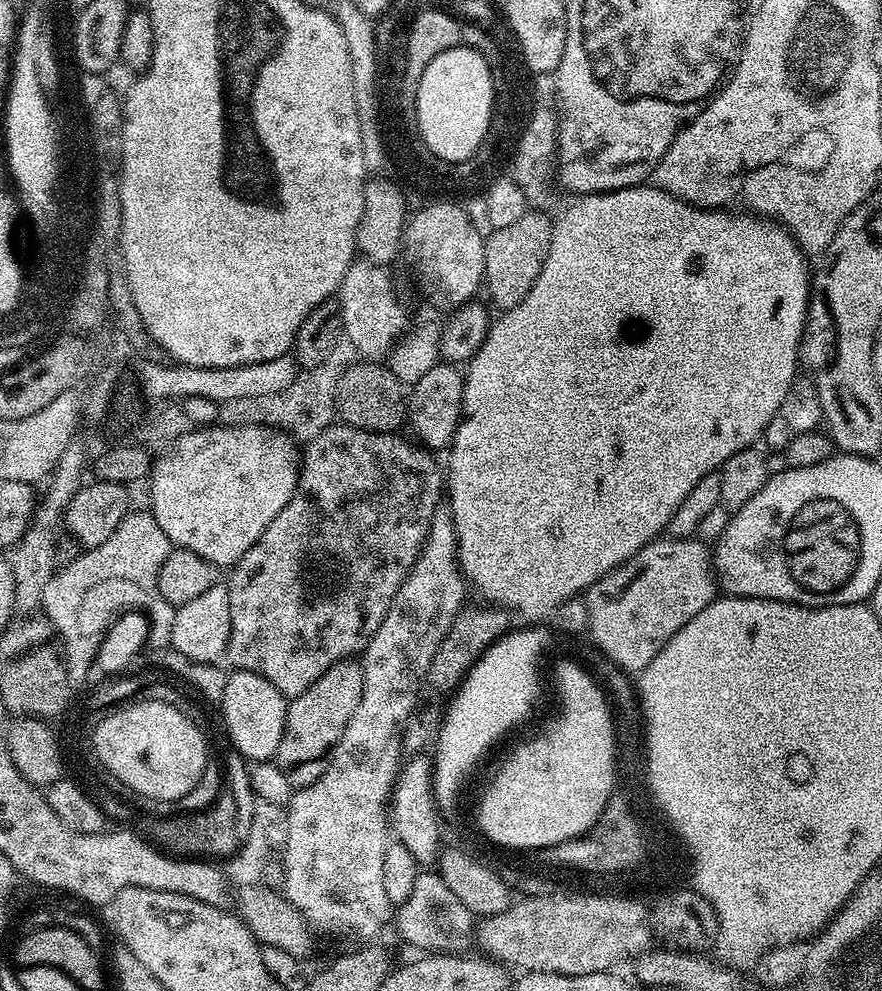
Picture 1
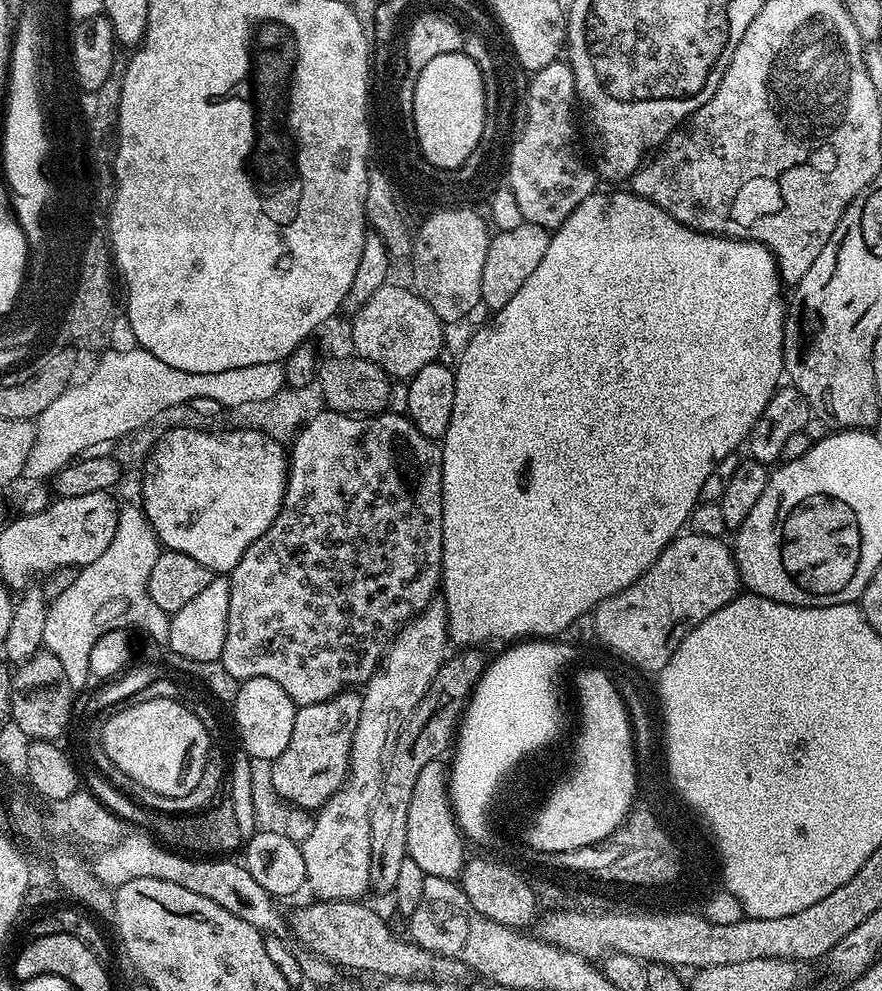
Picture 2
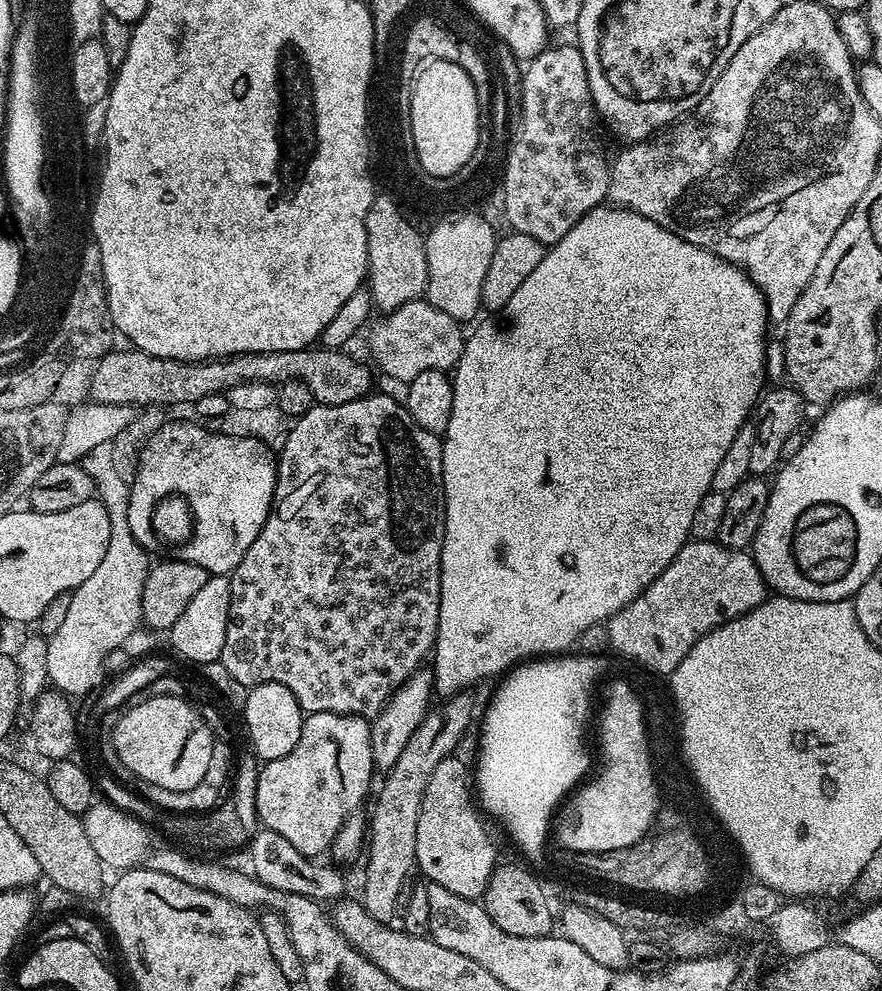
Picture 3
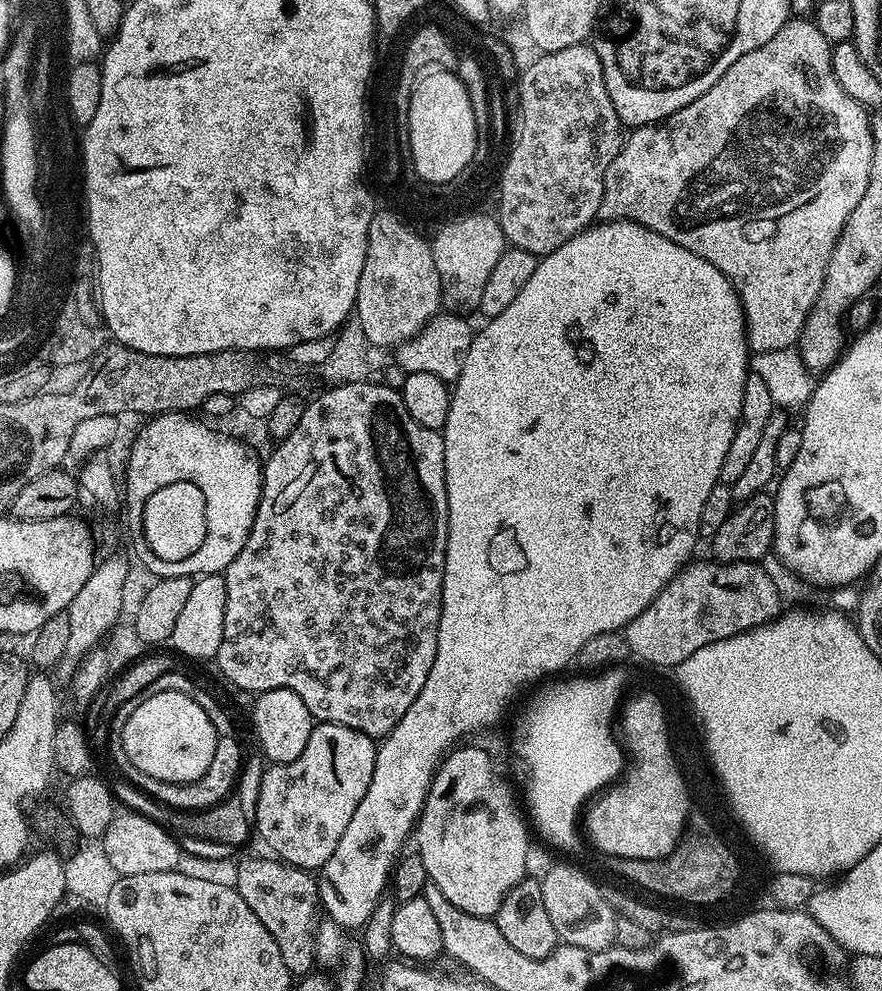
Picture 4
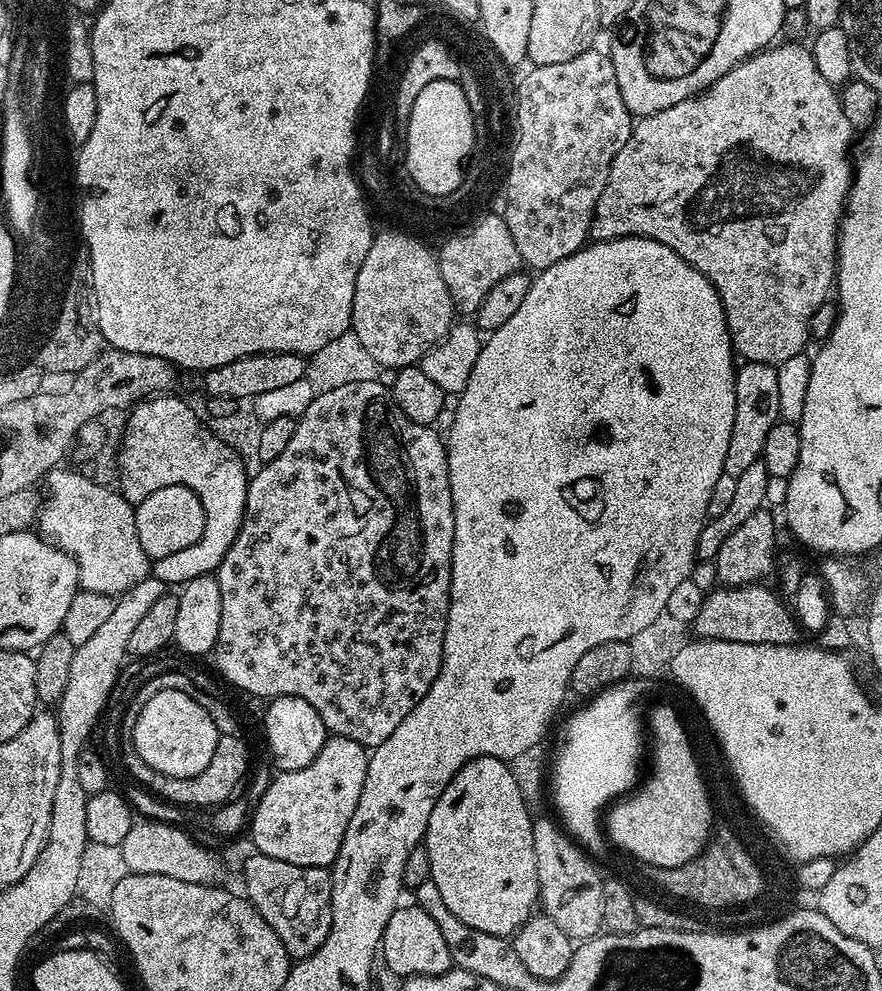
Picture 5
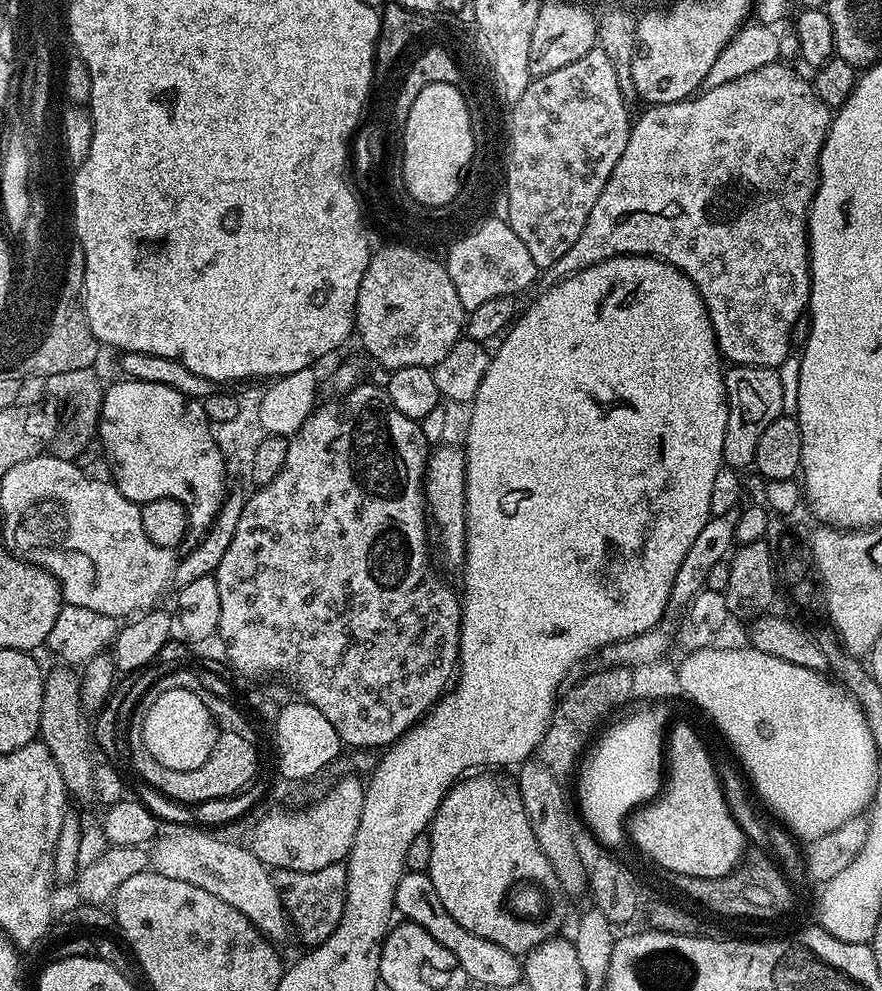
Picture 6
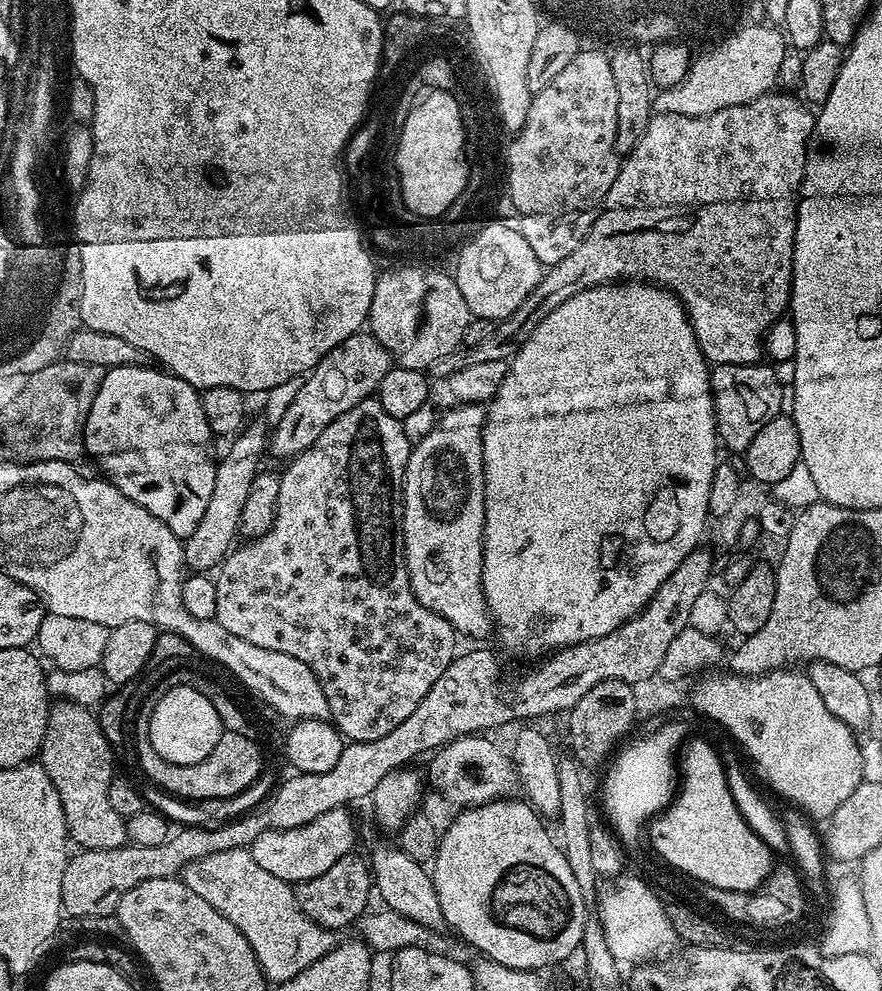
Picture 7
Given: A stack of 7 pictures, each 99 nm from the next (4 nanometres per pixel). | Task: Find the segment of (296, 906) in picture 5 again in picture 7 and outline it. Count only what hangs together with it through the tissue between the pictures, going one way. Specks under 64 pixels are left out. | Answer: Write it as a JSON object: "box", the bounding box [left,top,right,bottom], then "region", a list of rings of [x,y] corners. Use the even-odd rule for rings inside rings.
{"box":[295,855,374,930],"region":[[[356,855],[338,858],[338,862],[334,862],[334,866],[326,870],[326,874],[318,874],[318,878],[310,878],[295,885],[296,901],[298,906],[302,906],[302,914],[306,914],[306,918],[310,918],[318,926],[341,930],[347,924],[355,925],[365,915],[369,907],[368,895],[373,895],[374,892],[374,881],[369,861]]]}

